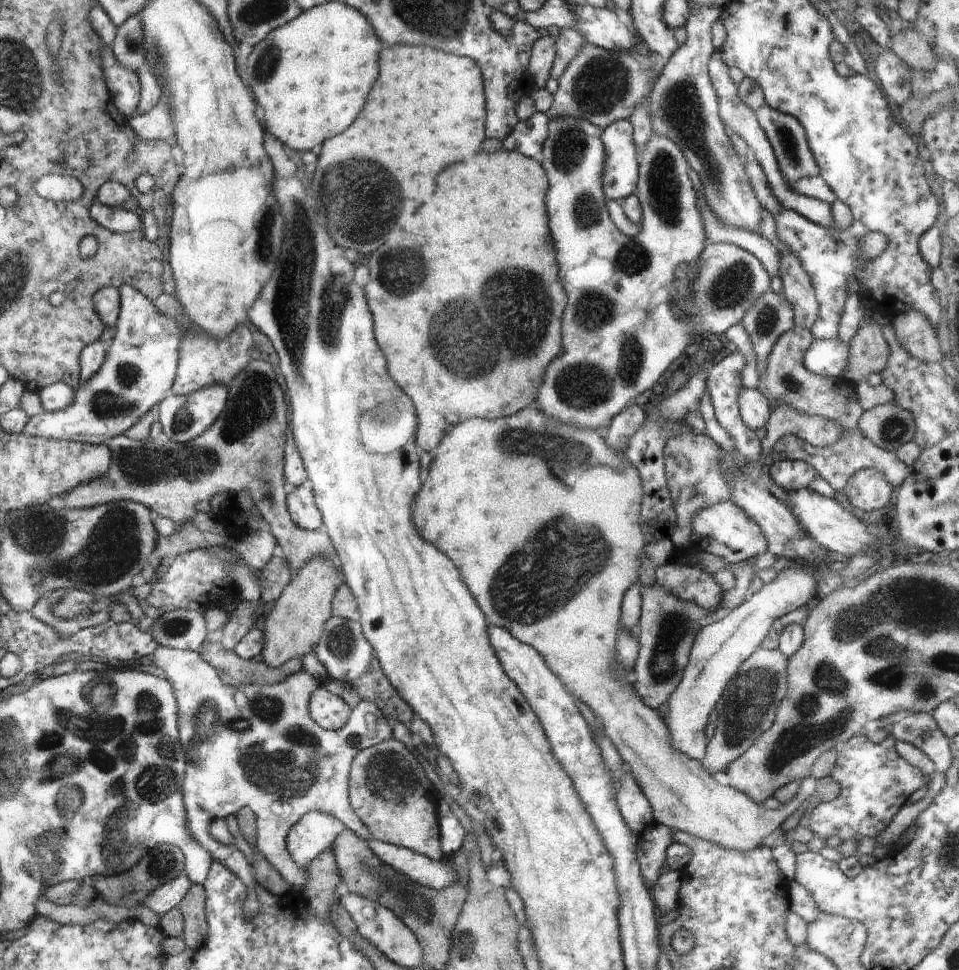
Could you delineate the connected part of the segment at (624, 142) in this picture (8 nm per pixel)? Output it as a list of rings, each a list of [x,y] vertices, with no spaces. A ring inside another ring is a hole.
[[[629,119],[609,124],[601,136],[606,149],[603,166],[603,189],[609,200],[621,201],[635,192],[639,177],[639,160]]]

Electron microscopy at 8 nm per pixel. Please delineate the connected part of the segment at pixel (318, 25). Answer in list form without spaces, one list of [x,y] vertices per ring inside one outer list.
[[[336,1],[301,11],[290,22],[269,32],[253,46],[247,62],[255,102],[264,108],[266,131],[286,146],[306,152],[346,130],[356,120],[376,82],[381,47],[374,27],[366,18],[355,8]]]

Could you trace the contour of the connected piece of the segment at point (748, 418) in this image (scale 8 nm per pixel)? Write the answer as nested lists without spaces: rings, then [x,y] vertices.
[[[742,386],[737,401],[739,402],[739,419],[743,419],[742,425],[754,432],[764,429],[771,413],[767,396],[760,391],[745,389]]]

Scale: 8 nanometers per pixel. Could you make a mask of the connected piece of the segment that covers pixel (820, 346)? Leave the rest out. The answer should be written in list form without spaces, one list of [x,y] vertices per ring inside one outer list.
[[[813,339],[805,352],[804,366],[815,375],[838,378],[845,373],[848,347],[839,339]]]

